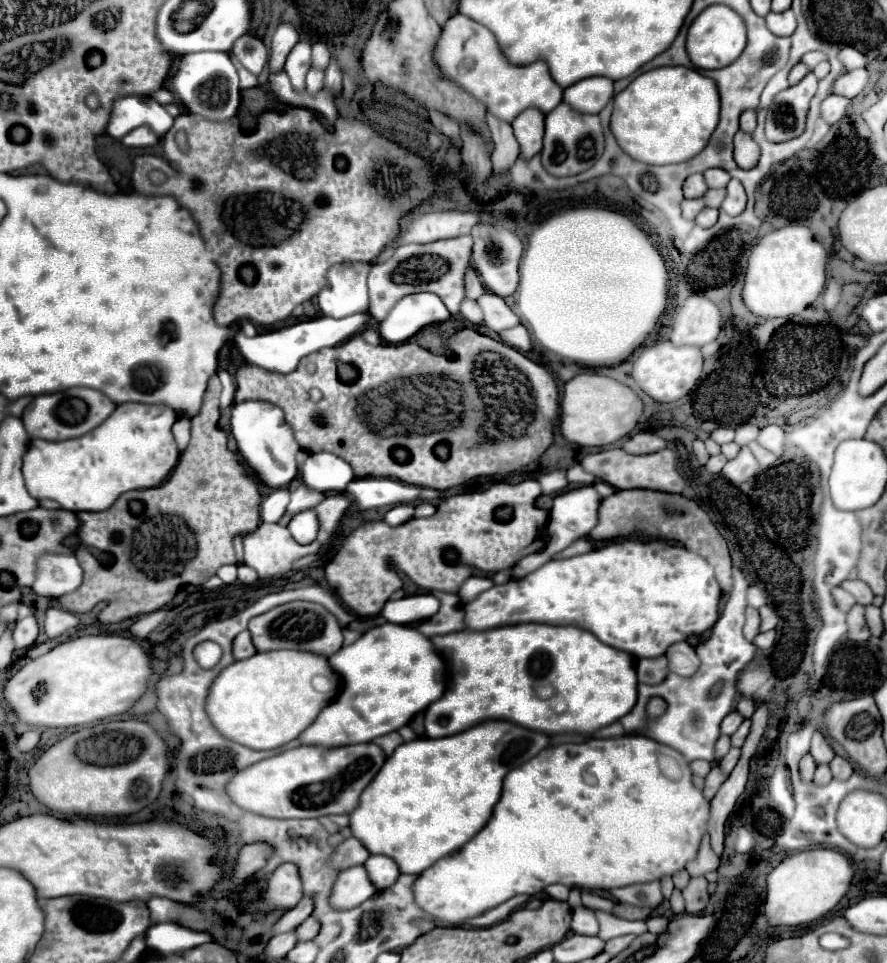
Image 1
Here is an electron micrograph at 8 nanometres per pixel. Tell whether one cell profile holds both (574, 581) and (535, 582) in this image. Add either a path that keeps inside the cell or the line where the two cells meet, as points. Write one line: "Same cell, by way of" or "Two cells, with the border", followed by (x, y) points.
Same cell, by way of (555, 584)

